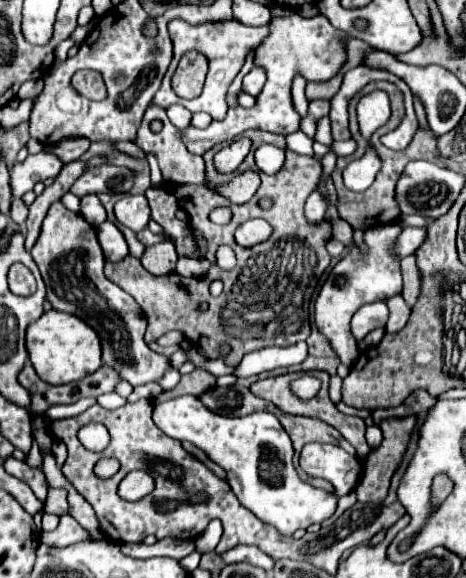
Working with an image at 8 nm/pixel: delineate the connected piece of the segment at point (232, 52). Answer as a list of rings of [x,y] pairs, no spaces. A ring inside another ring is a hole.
[[[180,18],[172,20],[168,24],[168,32],[170,32],[170,38],[174,42],[174,58],[172,58],[172,64],[162,80],[162,86],[160,90],[154,94],[152,98],[152,104],[154,106],[160,106],[160,108],[168,108],[172,104],[180,104],[184,108],[188,108],[190,112],[206,112],[210,114],[214,120],[222,120],[228,112],[228,106],[226,104],[226,92],[228,92],[228,86],[232,84],[232,80],[236,78],[236,74],[240,72],[248,52],[256,50],[258,44],[270,34],[270,24],[266,26],[260,26],[260,28],[254,28],[254,26],[244,26],[242,22],[238,20],[226,20],[226,22],[208,22],[208,24],[188,24]],[[190,50],[196,50],[196,52],[202,52],[208,60],[208,74],[206,74],[206,84],[204,84],[204,90],[198,98],[194,100],[184,100],[180,96],[174,94],[172,86],[170,86],[170,78],[180,62],[180,58],[190,52]]]

